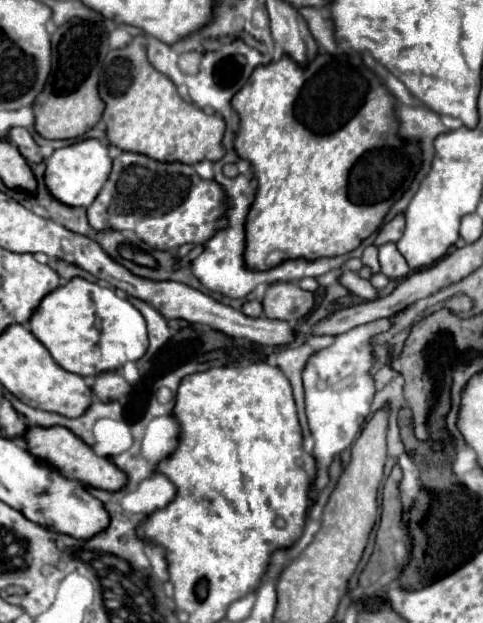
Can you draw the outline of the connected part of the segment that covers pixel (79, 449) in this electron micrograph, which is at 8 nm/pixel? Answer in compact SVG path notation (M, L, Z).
M33 426L25 434L25 442L29 444L29 452L33 452L37 458L55 466L63 476L79 480L85 486L107 490L107 492L117 492L127 484L127 474L123 470L119 470L111 458L97 456L93 452L93 448L87 446L79 436L69 432L69 428L63 428L63 426L37 428L37 426Z

